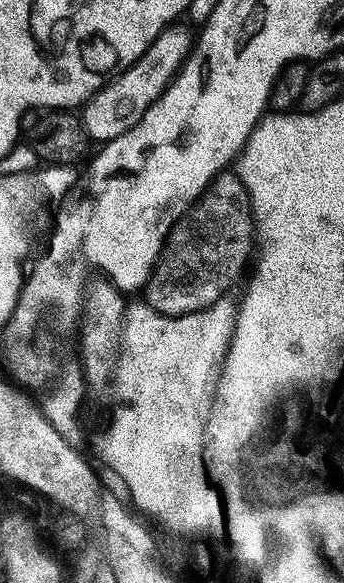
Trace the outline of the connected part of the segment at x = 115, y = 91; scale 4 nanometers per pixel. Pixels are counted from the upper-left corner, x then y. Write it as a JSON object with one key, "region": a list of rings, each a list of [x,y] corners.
{"region":[[[172,25],[163,30],[136,63],[122,68],[114,77],[108,78],[99,92],[83,104],[81,122],[87,131],[88,140],[95,142],[96,139],[96,144],[102,145],[110,139],[121,137],[121,133],[137,125],[145,109],[149,109],[149,105],[153,105],[153,101],[157,101],[157,97],[165,93],[165,89],[175,80],[175,74],[182,69],[183,62],[190,57],[191,48],[195,45],[196,36],[193,31],[191,35],[192,28],[179,26]]]}

